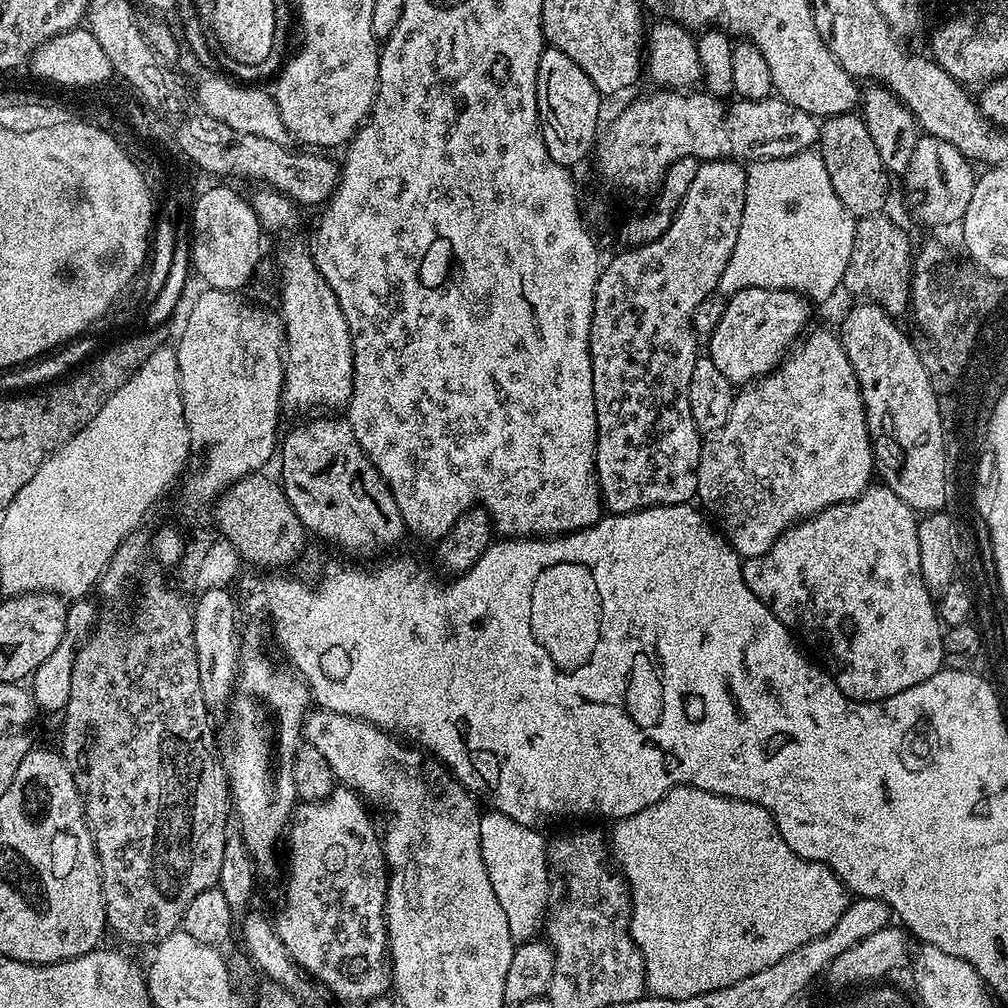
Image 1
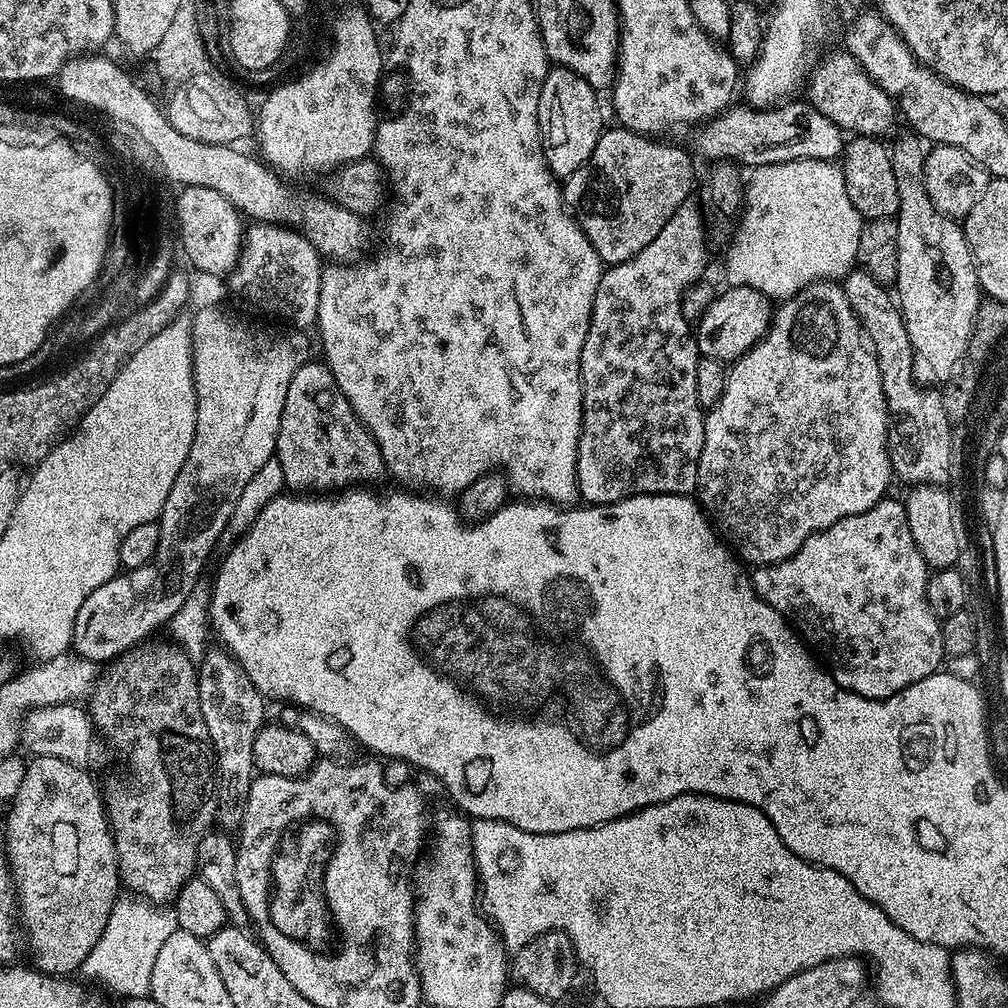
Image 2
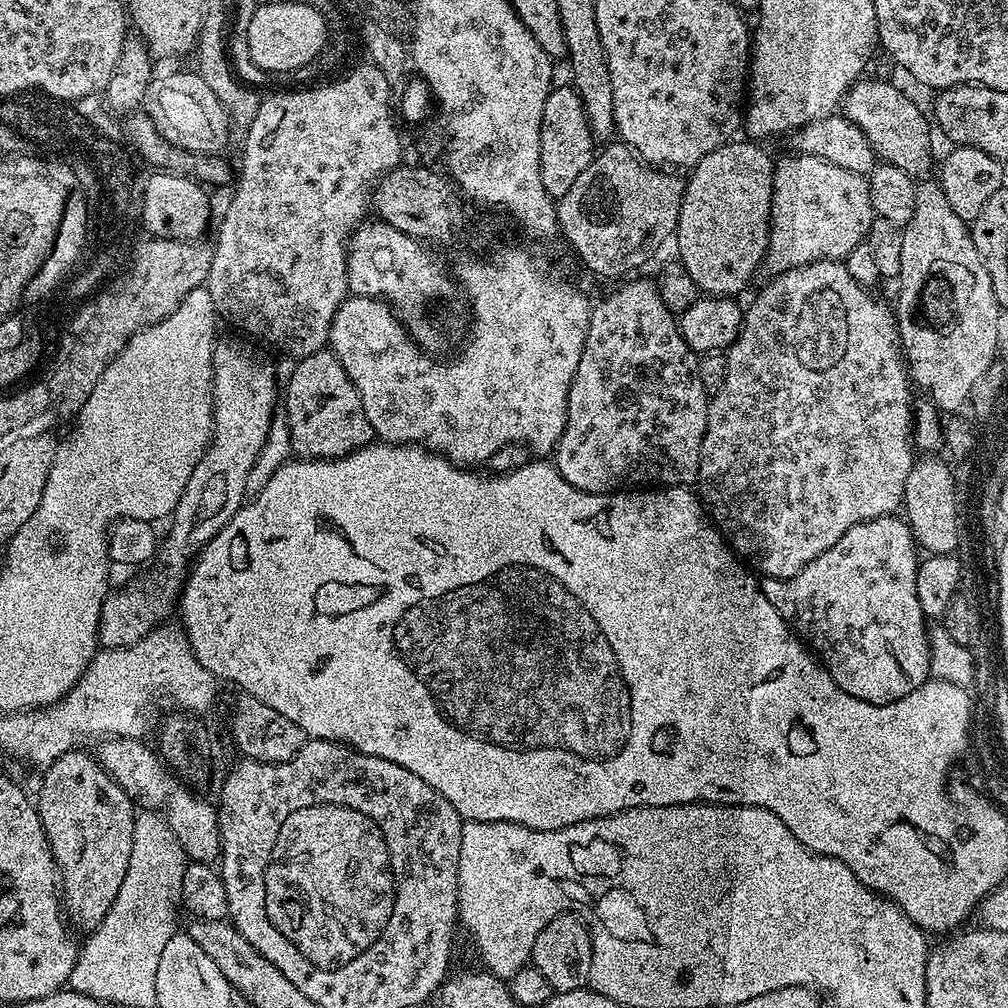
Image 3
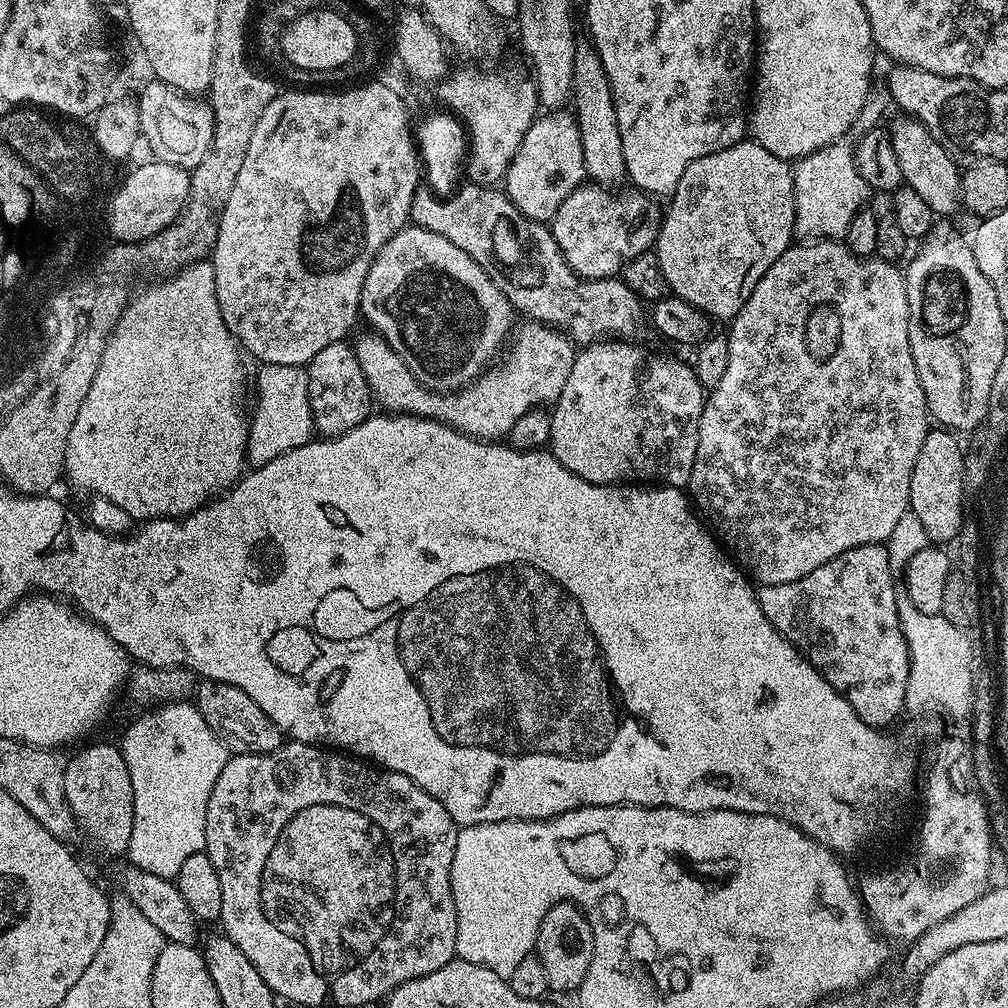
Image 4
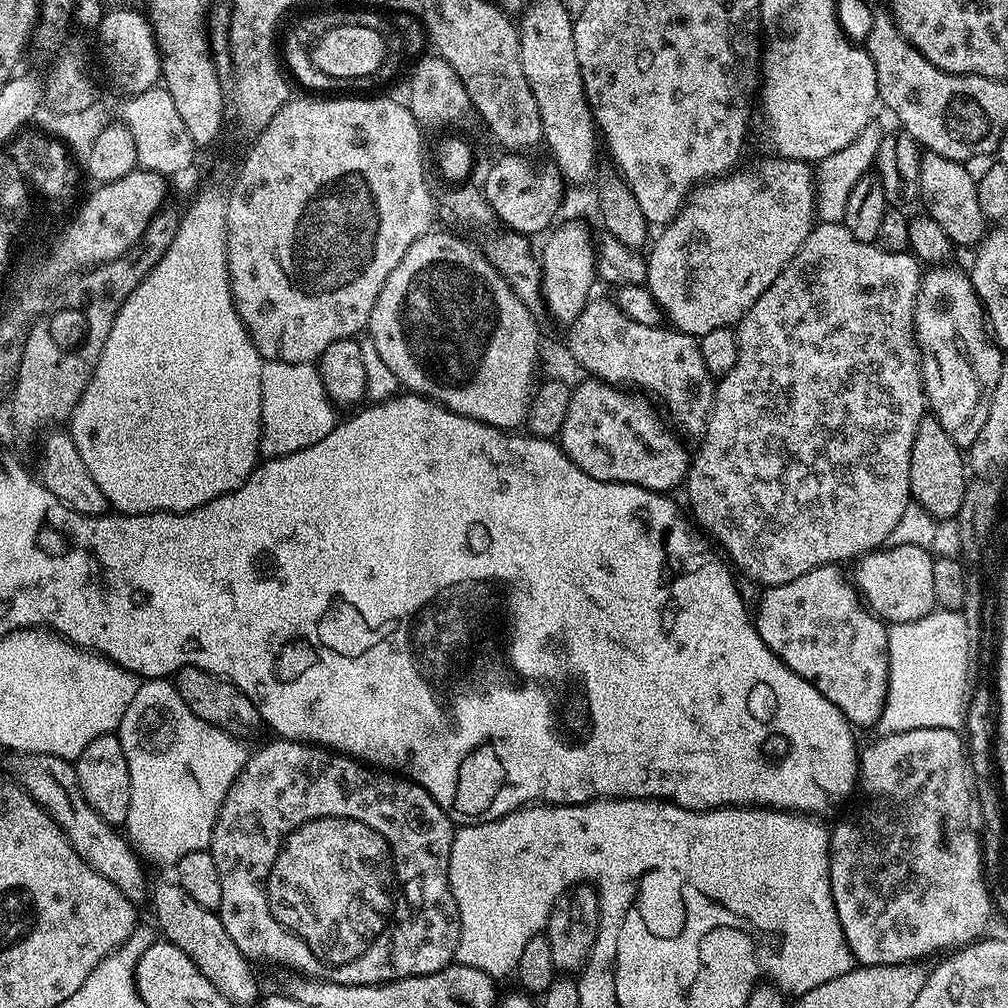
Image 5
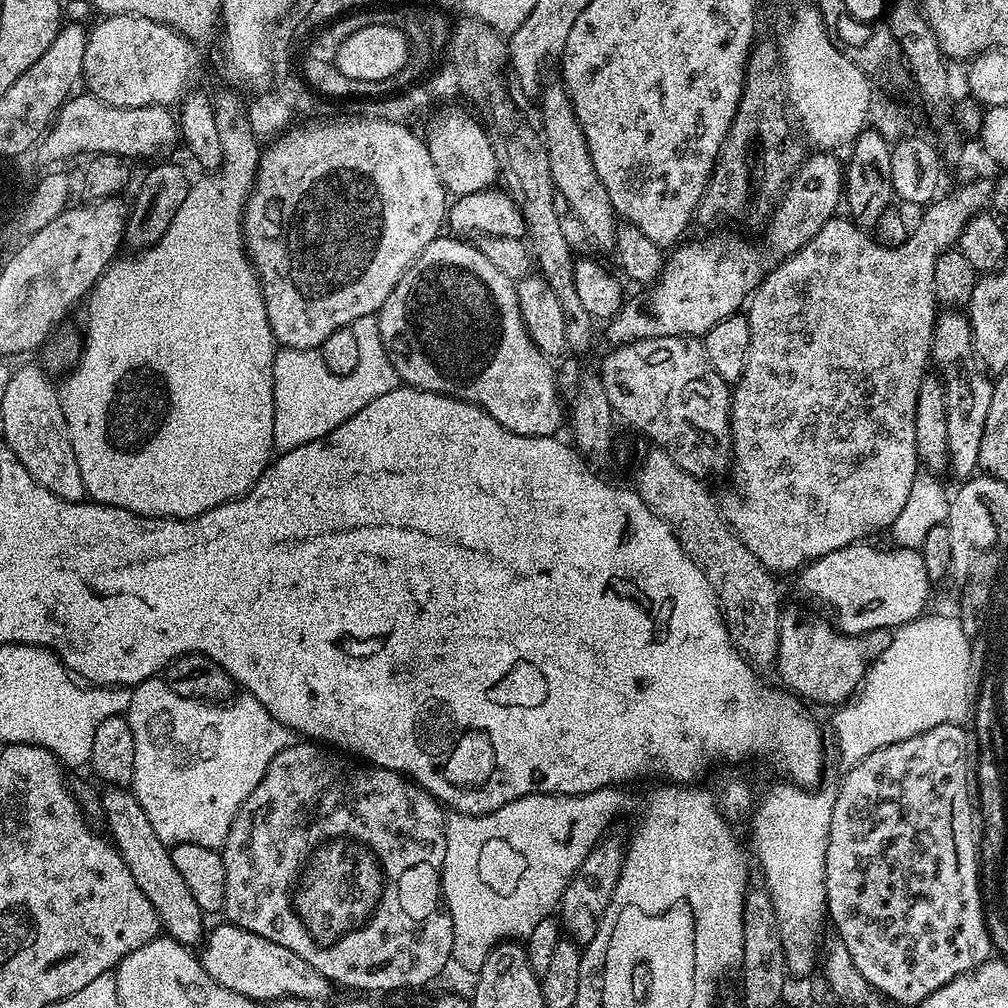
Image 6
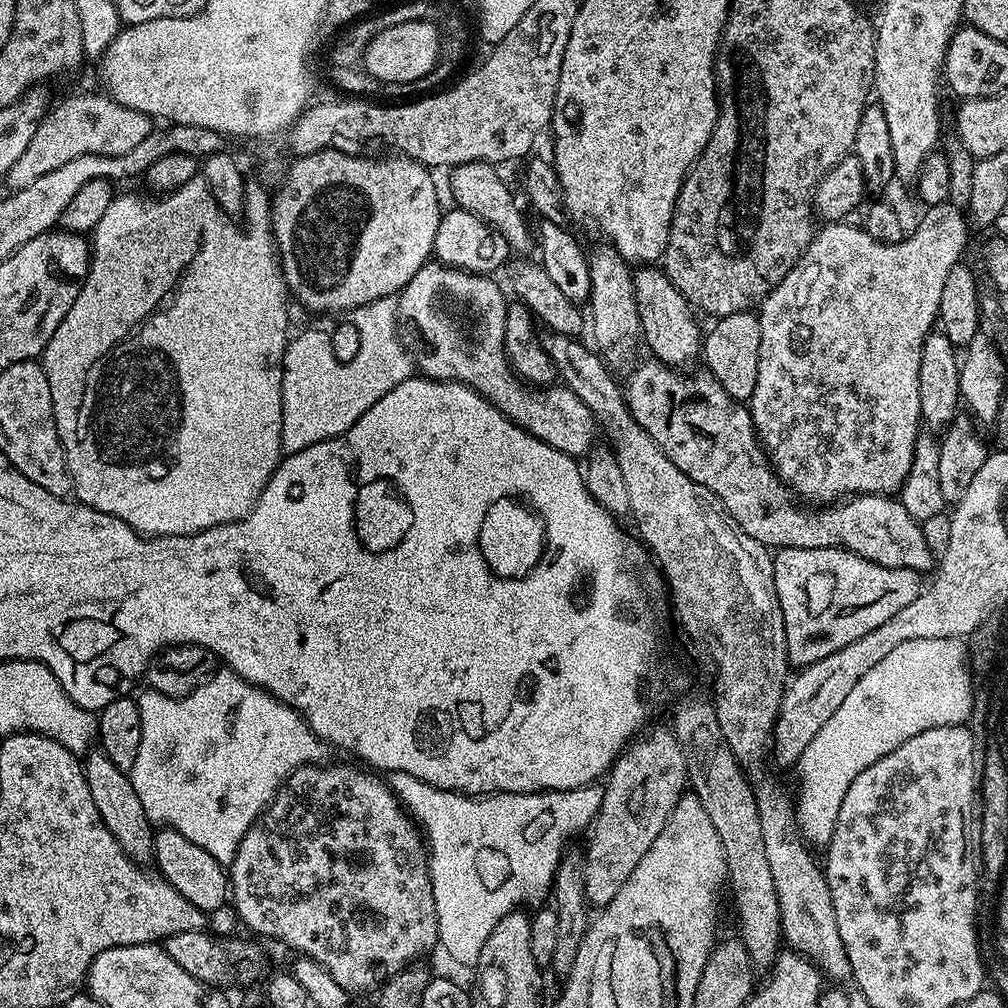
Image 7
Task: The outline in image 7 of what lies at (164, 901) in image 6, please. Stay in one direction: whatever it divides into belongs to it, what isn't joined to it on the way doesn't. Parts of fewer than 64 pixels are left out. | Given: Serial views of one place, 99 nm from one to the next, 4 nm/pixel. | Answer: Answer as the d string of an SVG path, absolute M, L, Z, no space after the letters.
M103 750L89 751L83 757L82 763L86 786L90 786L90 798L94 798L94 806L98 806L98 814L102 814L102 822L106 822L106 830L110 830L110 834L114 834L118 846L122 846L122 850L135 864L151 865L154 860L154 826L146 818L146 810L142 810L142 802L138 799L138 793L134 791L131 775L118 770L118 766L114 766L114 762L110 762L110 758Z

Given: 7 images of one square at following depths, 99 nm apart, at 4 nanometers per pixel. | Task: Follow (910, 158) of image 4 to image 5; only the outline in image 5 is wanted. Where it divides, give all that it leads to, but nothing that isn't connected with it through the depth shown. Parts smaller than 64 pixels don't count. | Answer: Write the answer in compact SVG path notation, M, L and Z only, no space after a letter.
M925 151L920 158L920 200L925 204L927 215L932 217L942 230L952 239L953 245L979 245L986 235L986 218L982 206L978 206L975 175L967 172L965 165L958 160L947 160L938 154Z

